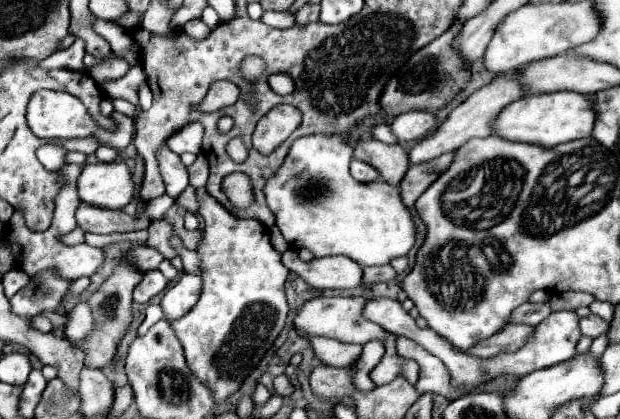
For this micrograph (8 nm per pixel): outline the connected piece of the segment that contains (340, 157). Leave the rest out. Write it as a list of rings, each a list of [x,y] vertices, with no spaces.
[[[346,134],[298,138],[278,176],[270,178],[270,210],[290,246],[308,248],[316,258],[342,254],[360,266],[382,266],[410,252],[416,240],[414,222],[396,186],[384,180],[360,184],[350,176],[350,150]]]

